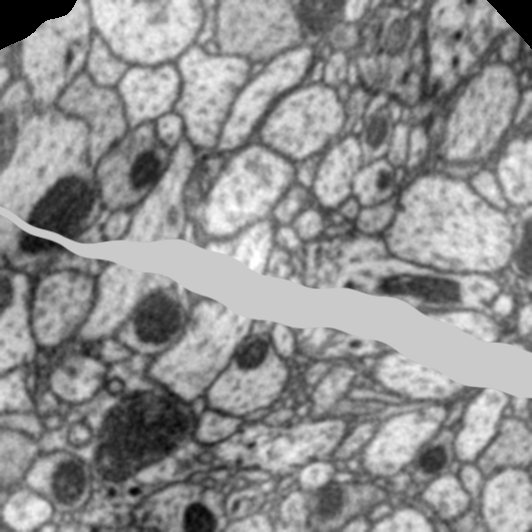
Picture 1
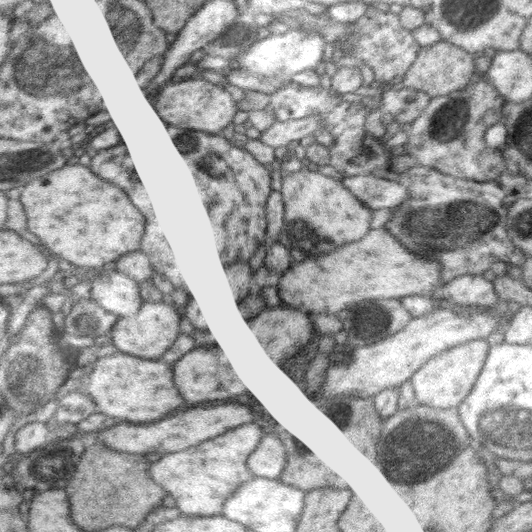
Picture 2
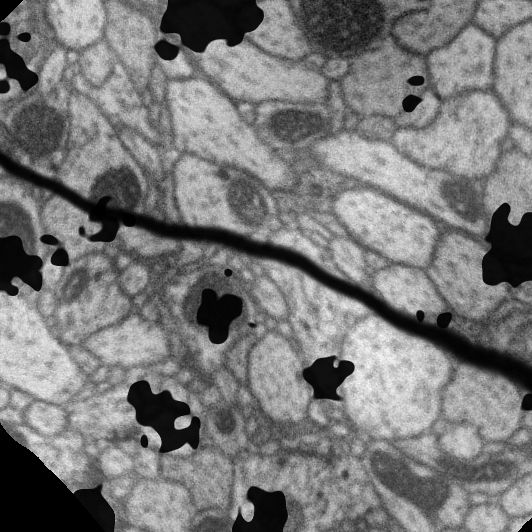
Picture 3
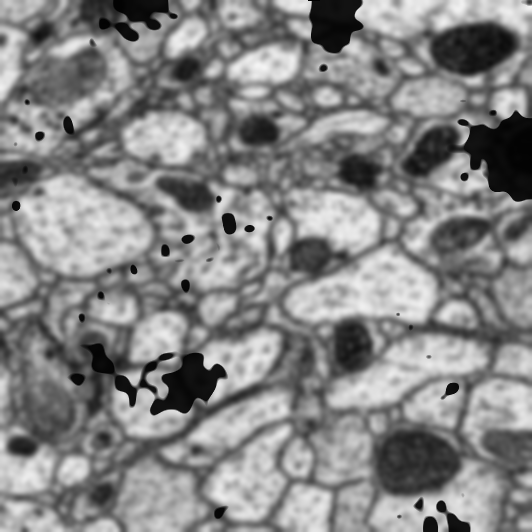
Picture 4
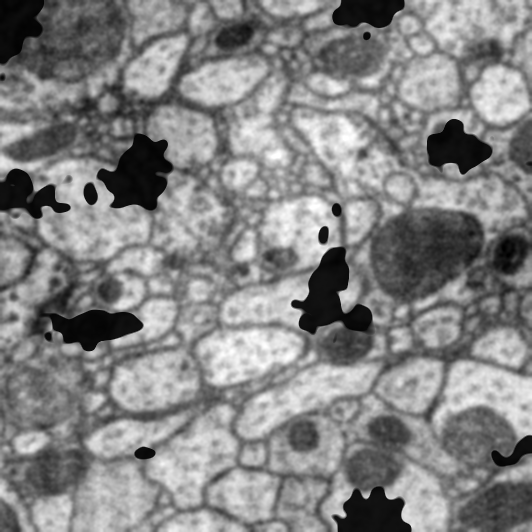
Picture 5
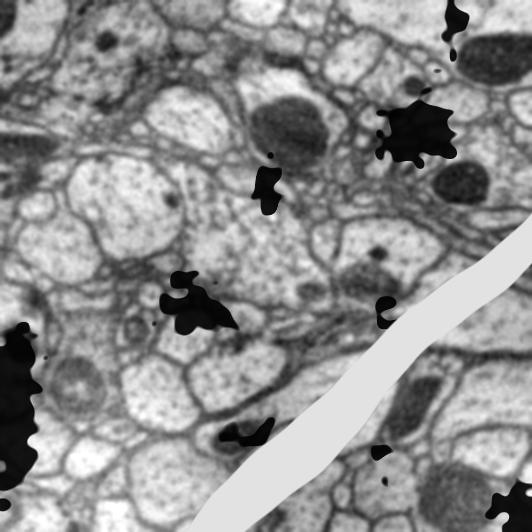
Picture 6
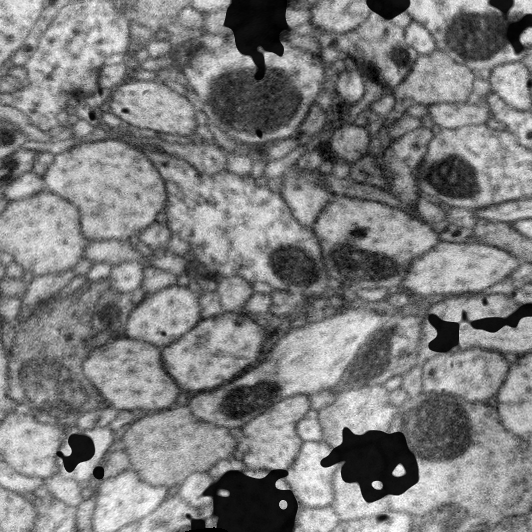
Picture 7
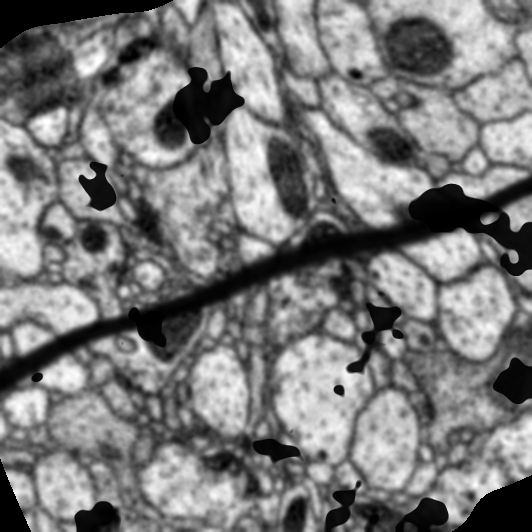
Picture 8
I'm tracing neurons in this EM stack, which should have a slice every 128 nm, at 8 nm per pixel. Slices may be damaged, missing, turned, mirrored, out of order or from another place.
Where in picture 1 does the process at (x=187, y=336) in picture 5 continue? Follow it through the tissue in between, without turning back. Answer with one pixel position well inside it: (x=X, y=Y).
(x=297, y=198)

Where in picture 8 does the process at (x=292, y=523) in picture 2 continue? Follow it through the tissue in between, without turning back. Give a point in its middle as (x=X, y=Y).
(x=520, y=139)

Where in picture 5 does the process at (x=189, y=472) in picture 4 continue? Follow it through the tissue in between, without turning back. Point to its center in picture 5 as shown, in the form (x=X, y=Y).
(x=115, y=496)

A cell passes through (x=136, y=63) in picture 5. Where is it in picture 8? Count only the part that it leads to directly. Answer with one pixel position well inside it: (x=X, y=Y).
(x=57, y=369)

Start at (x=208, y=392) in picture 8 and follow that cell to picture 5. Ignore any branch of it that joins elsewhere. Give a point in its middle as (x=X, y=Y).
(x=187, y=138)

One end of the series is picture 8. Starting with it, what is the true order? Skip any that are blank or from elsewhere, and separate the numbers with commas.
8, 7, 6, 3, 4, 2, 1, 5

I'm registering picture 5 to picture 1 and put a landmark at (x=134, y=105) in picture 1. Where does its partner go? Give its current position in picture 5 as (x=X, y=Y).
(x=276, y=489)

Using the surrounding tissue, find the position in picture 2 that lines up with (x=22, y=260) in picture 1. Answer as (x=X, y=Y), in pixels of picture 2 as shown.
(x=449, y=438)

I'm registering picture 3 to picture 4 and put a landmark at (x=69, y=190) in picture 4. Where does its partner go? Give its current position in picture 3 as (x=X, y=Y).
(x=370, y=405)

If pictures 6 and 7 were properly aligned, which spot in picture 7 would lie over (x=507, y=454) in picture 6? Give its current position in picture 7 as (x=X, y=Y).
(x=474, y=376)

